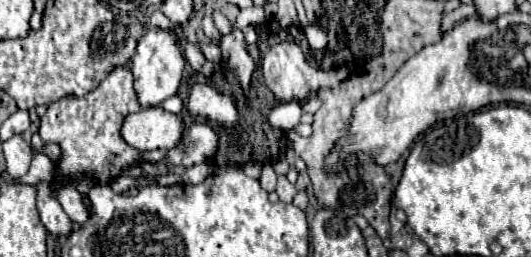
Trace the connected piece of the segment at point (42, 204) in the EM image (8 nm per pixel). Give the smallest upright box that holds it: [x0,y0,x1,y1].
[35,181,73,235]

